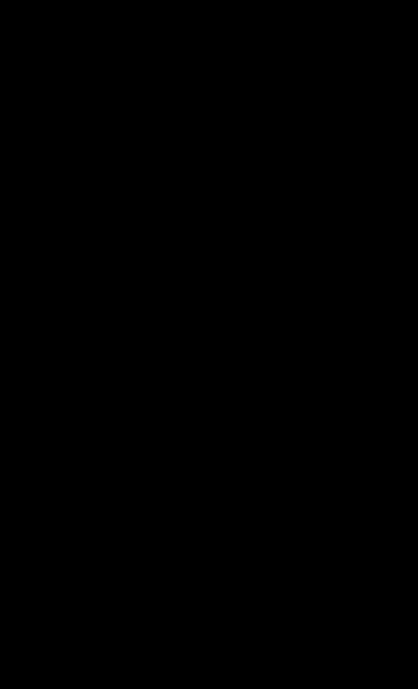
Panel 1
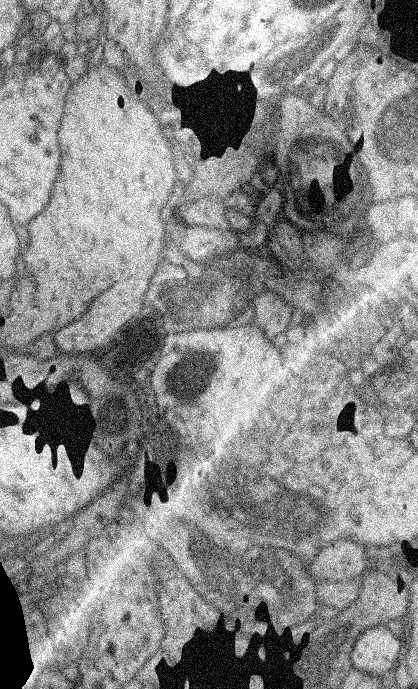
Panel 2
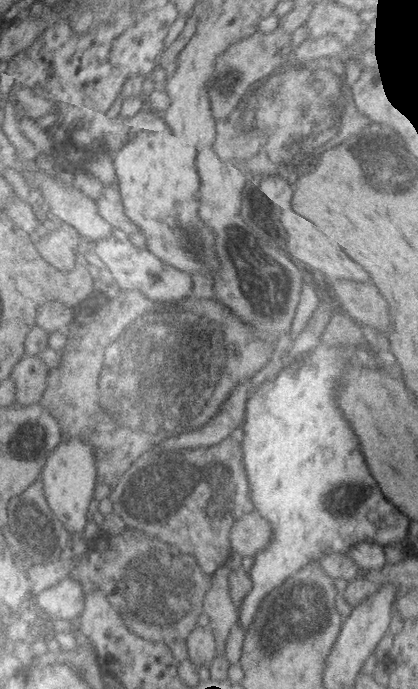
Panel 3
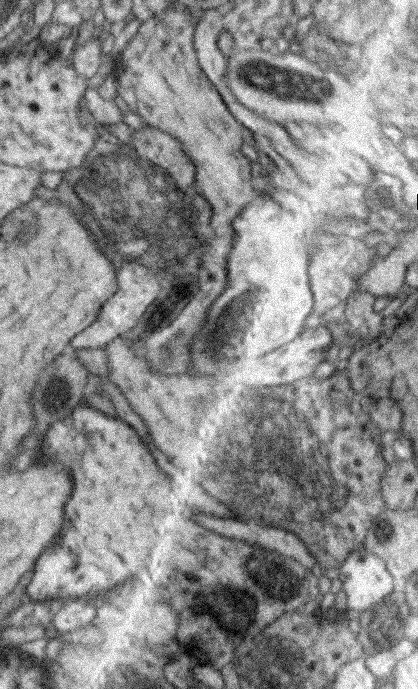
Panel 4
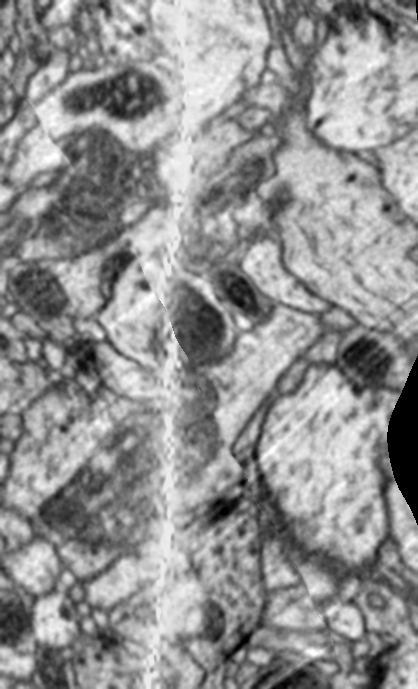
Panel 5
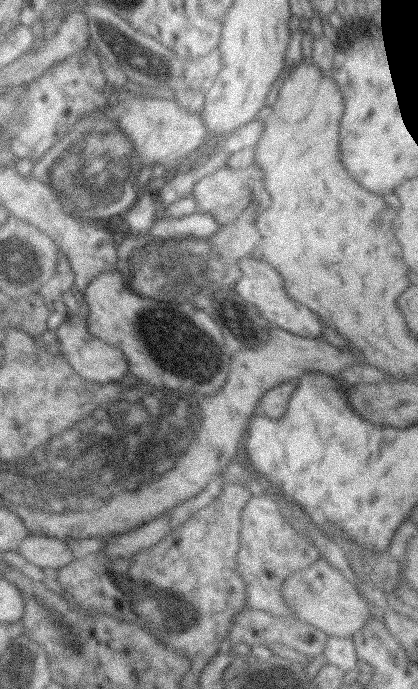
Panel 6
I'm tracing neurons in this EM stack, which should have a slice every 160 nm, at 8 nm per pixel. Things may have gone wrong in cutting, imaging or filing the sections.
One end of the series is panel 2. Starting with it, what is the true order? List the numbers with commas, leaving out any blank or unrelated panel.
2, 6, 5, 4, 3

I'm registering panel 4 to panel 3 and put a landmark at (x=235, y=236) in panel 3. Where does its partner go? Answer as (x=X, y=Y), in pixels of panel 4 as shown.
(x=206, y=311)

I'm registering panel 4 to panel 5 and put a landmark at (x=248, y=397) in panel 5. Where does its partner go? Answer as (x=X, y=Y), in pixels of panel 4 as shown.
(x=152, y=424)

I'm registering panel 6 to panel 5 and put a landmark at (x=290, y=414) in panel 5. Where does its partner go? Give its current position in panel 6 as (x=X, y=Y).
(x=278, y=435)

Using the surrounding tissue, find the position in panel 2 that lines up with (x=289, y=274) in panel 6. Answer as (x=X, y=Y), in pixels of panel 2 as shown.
(x=96, y=295)

